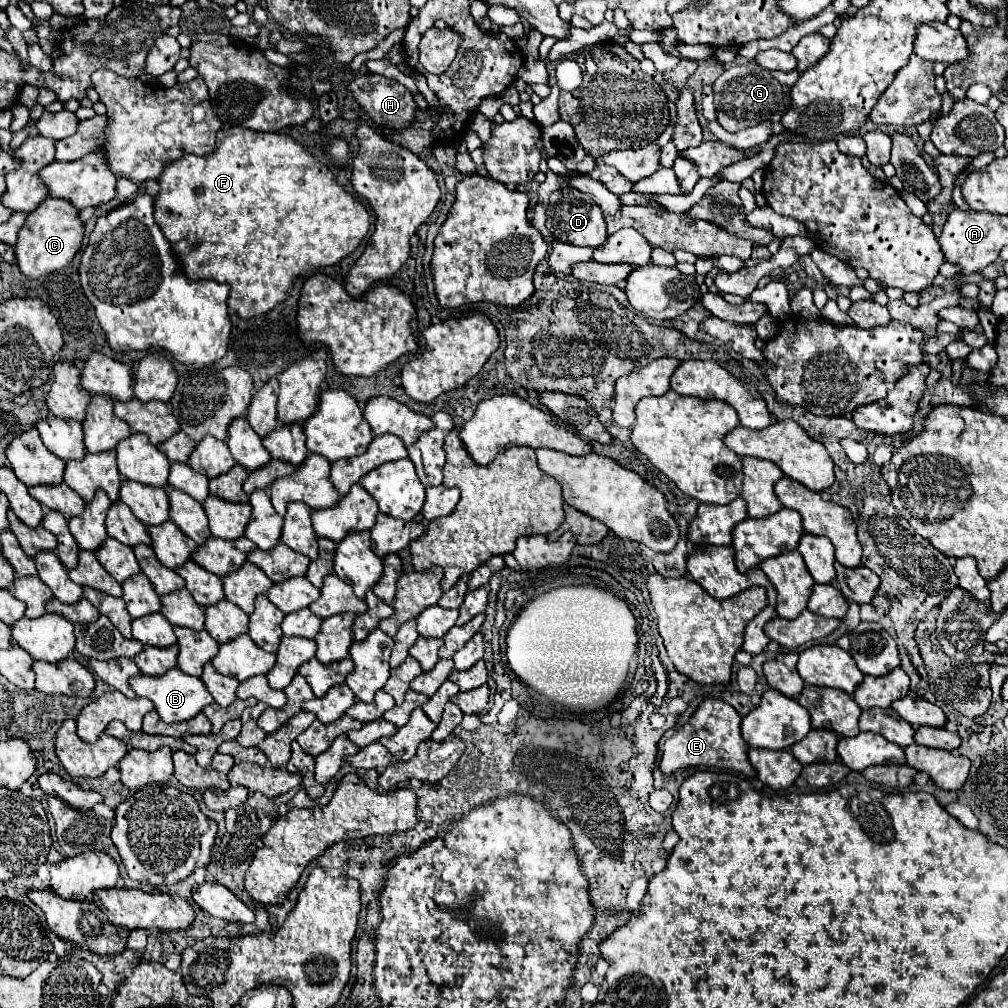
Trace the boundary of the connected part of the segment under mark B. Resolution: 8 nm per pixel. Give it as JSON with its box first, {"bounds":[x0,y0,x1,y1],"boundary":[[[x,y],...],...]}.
{"bounds":[131,667,215,723],"boundary":[[[179,667],[169,669],[163,677],[157,679],[149,679],[147,675],[135,675],[131,679],[131,687],[139,697],[151,699],[155,703],[155,711],[159,713],[159,717],[165,723],[177,723],[177,721],[189,721],[193,719],[197,713],[203,711],[203,707],[211,705],[215,699],[211,697],[211,693],[207,691],[205,683],[199,677],[191,677],[185,675]]]}

